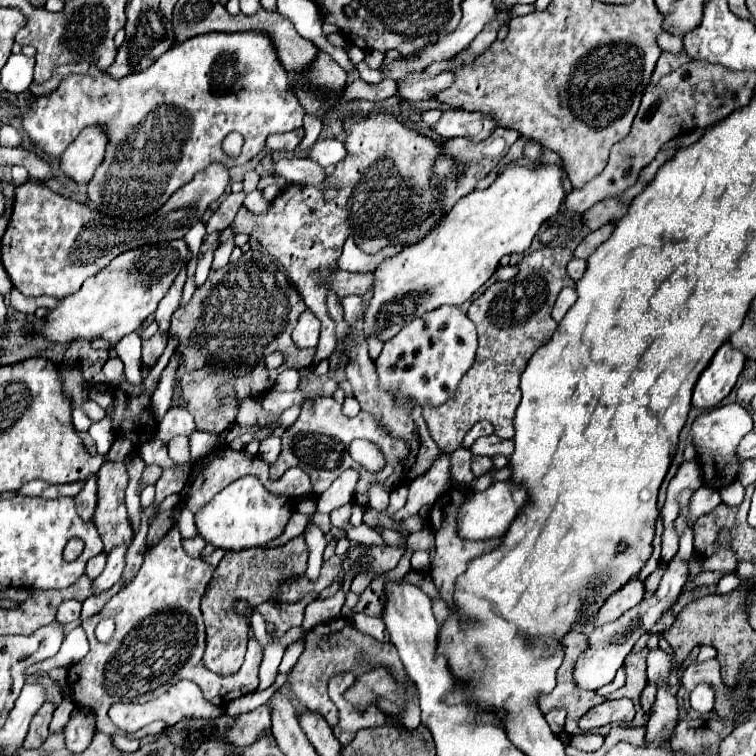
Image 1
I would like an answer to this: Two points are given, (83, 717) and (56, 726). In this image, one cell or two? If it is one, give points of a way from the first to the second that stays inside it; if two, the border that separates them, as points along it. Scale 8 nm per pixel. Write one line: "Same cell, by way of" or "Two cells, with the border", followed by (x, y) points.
Two cells, with the border (63, 730), (65, 729), (67, 722), (70, 720), (71, 714), (76, 710), (76, 705)

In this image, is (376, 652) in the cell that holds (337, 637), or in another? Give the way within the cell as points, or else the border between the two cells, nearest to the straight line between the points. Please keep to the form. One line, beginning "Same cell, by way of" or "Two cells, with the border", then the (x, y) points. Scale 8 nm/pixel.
Same cell, by way of (357, 644)

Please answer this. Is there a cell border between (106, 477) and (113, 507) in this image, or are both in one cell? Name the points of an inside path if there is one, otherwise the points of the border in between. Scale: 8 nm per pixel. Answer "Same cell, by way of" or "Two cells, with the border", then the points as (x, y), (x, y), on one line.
Same cell, by way of (109, 492)

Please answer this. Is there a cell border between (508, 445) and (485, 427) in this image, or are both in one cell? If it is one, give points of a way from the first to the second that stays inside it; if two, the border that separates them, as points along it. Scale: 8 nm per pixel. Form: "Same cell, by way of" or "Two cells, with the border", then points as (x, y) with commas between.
Two cells, with the border (468, 449), (479, 438), (482, 438), (483, 436), (490, 436), (494, 433)

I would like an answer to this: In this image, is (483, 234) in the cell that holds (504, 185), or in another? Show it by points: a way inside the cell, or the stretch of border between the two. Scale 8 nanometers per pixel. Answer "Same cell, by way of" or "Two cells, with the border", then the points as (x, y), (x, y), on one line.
Same cell, by way of (481, 231)

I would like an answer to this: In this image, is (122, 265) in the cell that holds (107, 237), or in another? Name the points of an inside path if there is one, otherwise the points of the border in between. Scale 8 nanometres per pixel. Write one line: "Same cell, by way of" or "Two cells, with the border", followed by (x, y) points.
Two cells, with the border (96, 274), (99, 270), (106, 268), (110, 261), (113, 261), (123, 252), (128, 252), (133, 250), (133, 248), (140, 248), (143, 245)

